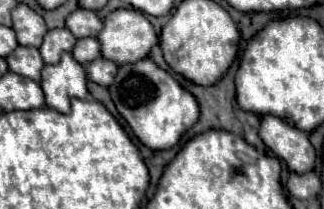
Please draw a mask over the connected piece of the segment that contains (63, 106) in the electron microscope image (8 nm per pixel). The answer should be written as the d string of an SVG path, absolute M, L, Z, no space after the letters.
M68 52L62 54L58 64L44 66L40 86L46 96L46 106L62 114L70 112L72 98L84 100L88 96L84 66L76 62Z

